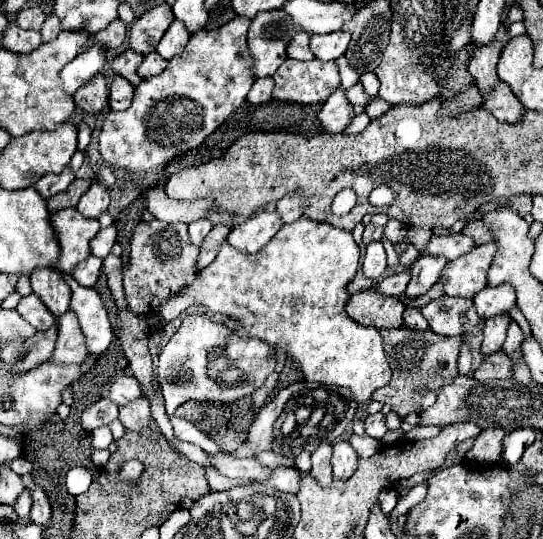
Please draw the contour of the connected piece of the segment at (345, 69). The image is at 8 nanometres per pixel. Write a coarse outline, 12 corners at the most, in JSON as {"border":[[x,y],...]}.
{"border":[[346,57],[336,63],[340,67],[342,87],[350,89],[360,81],[360,75],[348,65]]}

